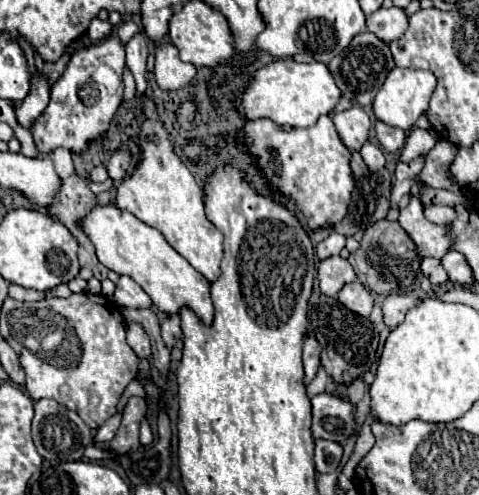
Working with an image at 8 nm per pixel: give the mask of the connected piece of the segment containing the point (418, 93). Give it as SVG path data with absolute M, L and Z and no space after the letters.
M395 67L389 73L389 77L385 79L385 83L379 89L379 93L375 95L375 101L373 101L375 117L379 121L383 121L385 125L391 125L391 127L399 127L403 131L409 131L415 125L415 121L419 119L419 115L423 115L427 111L431 93L435 91L435 83L437 83L437 79L429 71Z

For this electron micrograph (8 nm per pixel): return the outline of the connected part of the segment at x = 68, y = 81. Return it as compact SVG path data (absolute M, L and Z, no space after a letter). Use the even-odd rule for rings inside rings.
M117 35L97 41L95 45L85 47L71 55L63 75L51 87L51 101L47 109L29 127L41 155L51 153L57 147L69 149L71 153L83 153L91 141L107 133L117 113L117 107L123 99L123 81L121 81L123 69L125 69L125 47L121 45ZM83 83L89 83L99 89L97 103L93 103L91 107L85 107L77 97L77 89Z

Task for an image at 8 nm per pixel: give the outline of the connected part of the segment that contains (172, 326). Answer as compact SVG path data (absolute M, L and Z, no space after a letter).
M179 315L167 317L167 319L163 321L163 325L161 325L161 337L163 337L167 349L173 349L175 341L177 341L181 335L183 335L183 333L181 333L181 319L179 319Z

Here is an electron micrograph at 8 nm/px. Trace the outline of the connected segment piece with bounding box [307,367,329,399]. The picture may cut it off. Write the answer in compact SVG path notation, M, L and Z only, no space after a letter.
M319 367L319 373L317 373L317 377L307 385L307 397L311 399L311 397L315 397L315 395L319 395L319 393L323 393L325 389L327 389L327 381L329 381L329 375L327 375L327 371L323 369L323 367Z

